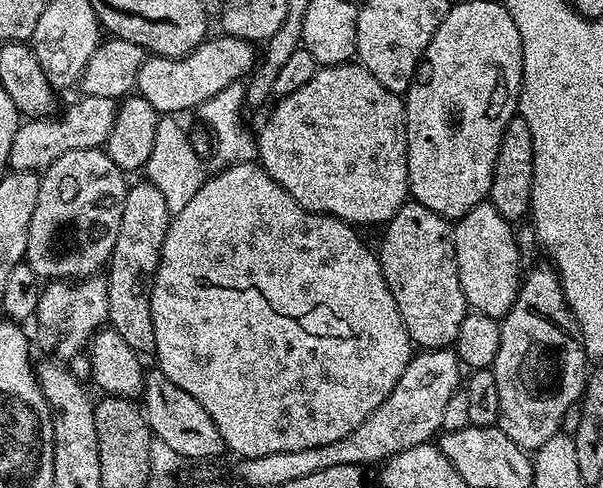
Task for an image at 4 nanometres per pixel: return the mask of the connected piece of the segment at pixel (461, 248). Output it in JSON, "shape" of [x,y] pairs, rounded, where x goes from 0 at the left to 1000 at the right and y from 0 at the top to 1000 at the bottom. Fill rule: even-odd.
{"shape":[[[811,414],[791,418],[751,461],[753,527],[774,625],[796,643],[821,652],[841,648],[859,609],[867,564],[866,525],[859,518],[854,461],[826,436]]]}

